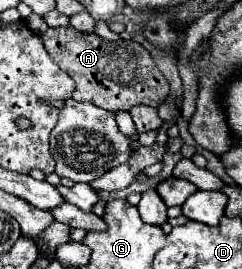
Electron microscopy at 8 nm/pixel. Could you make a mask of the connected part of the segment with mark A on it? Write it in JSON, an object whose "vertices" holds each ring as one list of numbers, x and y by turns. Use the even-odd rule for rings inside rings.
{"vertices":[[74,27,48,29,42,33,48,55,74,79,76,101,90,101,108,111,128,111,134,105,158,107,170,91,162,71,154,65,152,55,136,41,104,41,96,33,80,33]]}

